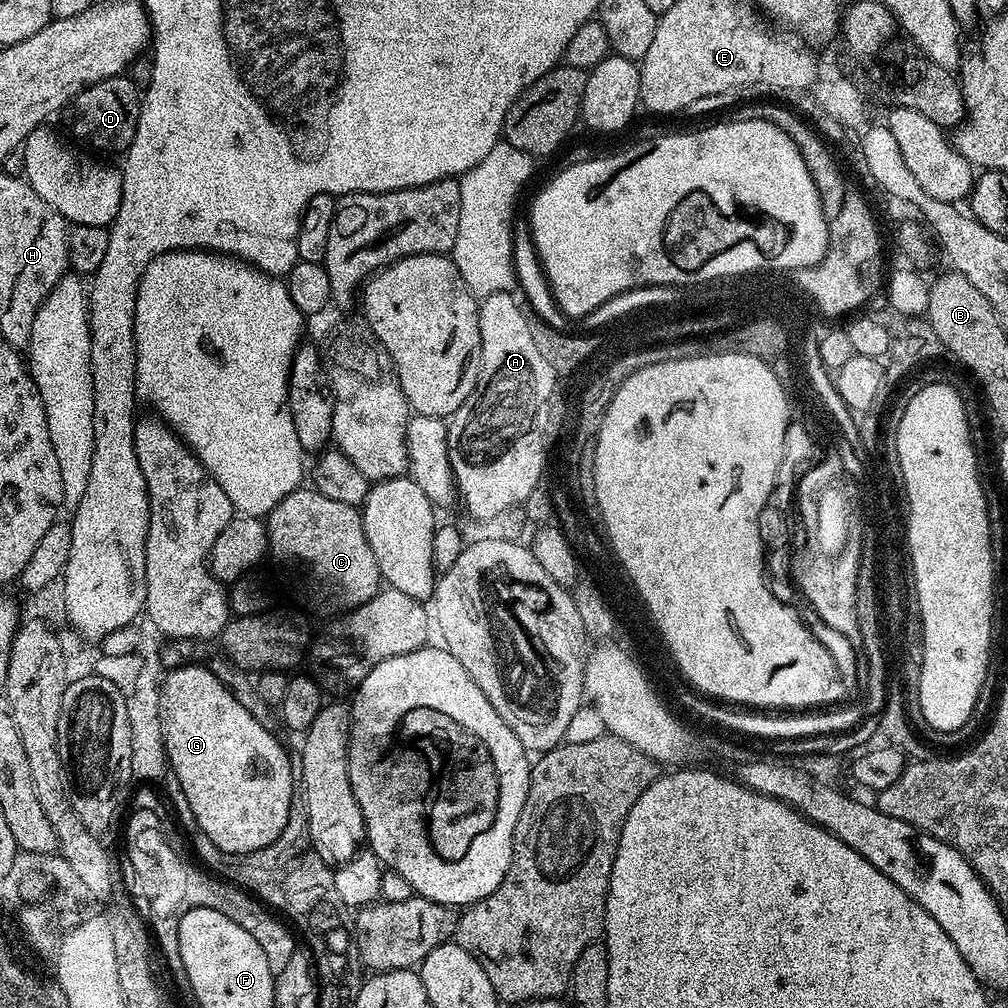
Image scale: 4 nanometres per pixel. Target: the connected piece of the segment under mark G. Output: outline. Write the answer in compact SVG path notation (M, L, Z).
M184 664L163 677L160 725L170 772L180 783L179 791L193 811L197 829L204 832L214 846L228 852L260 851L282 834L290 811L292 776L289 753L276 741L277 733L266 730L215 676L211 667Z

